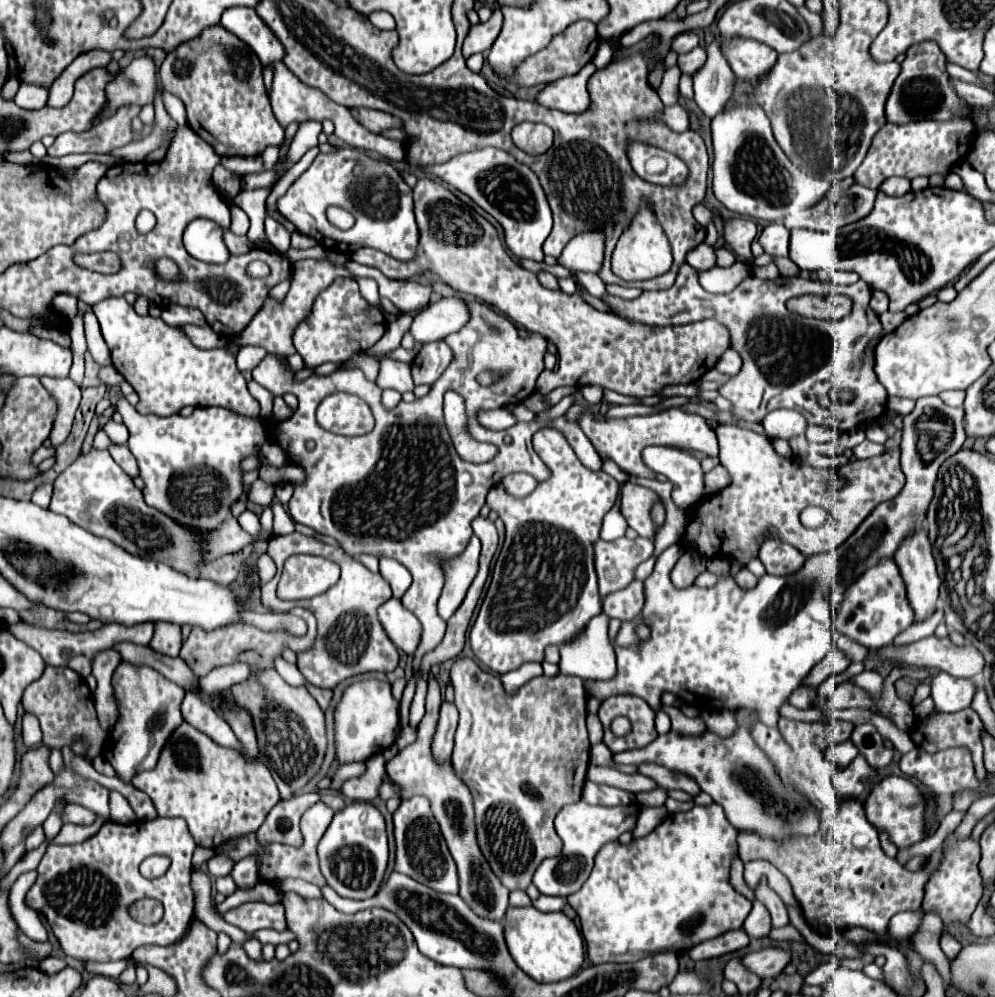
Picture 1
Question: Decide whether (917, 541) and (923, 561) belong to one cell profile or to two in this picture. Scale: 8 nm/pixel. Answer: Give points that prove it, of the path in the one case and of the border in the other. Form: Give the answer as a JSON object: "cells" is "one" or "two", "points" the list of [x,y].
{"cells":"one","points":[[913,551]]}

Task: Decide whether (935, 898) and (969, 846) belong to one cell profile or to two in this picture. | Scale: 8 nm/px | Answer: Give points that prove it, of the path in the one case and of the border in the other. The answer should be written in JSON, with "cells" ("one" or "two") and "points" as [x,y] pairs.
{"cells":"one","points":[[939,901]]}

